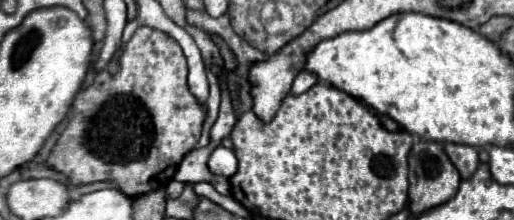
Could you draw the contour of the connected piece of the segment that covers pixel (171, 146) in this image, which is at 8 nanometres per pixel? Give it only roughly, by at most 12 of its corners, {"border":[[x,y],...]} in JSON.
{"border":[[141,26],[47,158],[71,186],[165,188],[205,106],[169,34]]}

